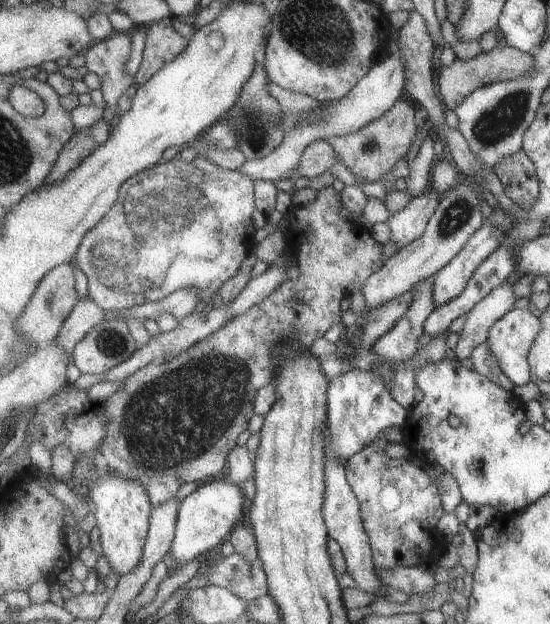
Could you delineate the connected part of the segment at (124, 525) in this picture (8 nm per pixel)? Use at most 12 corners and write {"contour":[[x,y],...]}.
{"contour":[[137,480],[88,493],[100,547],[126,576],[144,559],[153,502]]}

